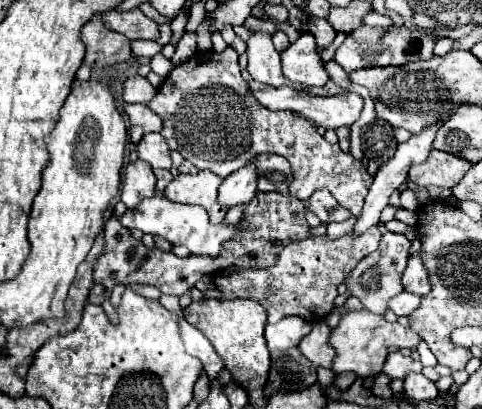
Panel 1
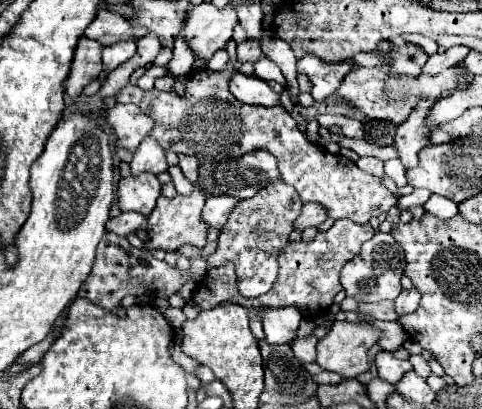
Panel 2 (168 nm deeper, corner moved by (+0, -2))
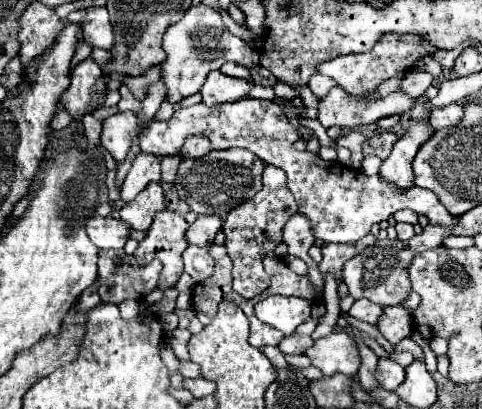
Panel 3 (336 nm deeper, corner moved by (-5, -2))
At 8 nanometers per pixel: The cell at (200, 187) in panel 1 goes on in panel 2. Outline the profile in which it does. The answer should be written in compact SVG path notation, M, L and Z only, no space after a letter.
M194 190L190 196L174 196L174 198L158 198L156 208L152 210L152 214L148 216L148 240L144 242L144 250L164 250L164 252L176 252L180 246L190 244L196 248L202 248L206 244L206 232L208 226L200 220L200 212L202 206L206 202L206 196L202 190Z

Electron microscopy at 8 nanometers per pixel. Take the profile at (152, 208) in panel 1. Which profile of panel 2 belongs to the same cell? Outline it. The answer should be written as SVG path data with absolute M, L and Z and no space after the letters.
M122 212L116 218L110 218L106 222L106 230L114 232L118 236L128 236L134 234L138 228L146 228L146 216L134 214L134 212Z

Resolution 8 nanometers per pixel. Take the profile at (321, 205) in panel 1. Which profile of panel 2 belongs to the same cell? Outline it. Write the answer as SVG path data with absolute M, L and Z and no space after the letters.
M304 204L302 212L298 214L298 220L294 220L294 230L304 232L306 228L314 228L320 226L326 220L326 210L320 204Z

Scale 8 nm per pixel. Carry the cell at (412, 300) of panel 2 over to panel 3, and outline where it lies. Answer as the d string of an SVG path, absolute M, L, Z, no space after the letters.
M387 306L383 312L383 320L379 320L377 328L381 334L391 342L397 344L399 340L411 336L413 332L413 318L405 306Z

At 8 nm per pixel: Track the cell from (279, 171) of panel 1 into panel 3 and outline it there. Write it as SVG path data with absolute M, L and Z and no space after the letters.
M211 150L199 160L183 160L177 172L177 192L195 214L217 214L221 218L245 200L251 200L261 188L265 162L249 150Z

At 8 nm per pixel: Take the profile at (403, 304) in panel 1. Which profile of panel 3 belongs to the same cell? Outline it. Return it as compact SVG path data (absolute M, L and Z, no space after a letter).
M361 298L361 300L357 300L357 302L351 306L349 314L355 316L357 320L363 320L363 322L369 322L369 324L377 324L379 318L381 318L381 314L383 314L383 310L385 310L385 308L383 308L381 304L373 304L373 302L369 302L367 298Z

